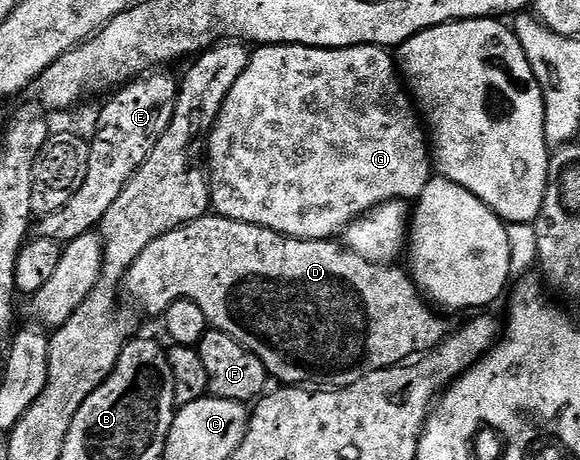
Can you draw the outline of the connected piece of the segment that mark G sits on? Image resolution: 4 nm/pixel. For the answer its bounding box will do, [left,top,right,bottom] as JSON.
[209,45,433,241]

